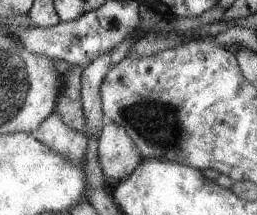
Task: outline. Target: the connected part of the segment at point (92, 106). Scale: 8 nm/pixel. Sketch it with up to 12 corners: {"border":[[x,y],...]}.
{"border":[[110,51],[83,68],[83,133],[97,136],[105,123],[101,84],[111,69]]}

